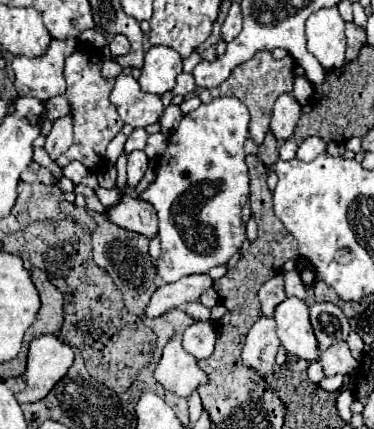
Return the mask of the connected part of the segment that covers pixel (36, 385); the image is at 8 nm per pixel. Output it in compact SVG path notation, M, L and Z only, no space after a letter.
M40 336L32 340L28 350L28 364L24 372L26 388L16 394L18 402L38 402L52 386L68 372L74 362L70 346L60 342L56 336Z

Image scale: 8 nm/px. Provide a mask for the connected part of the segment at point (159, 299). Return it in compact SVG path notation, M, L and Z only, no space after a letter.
M208 274L186 276L174 284L164 284L152 294L146 306L146 318L158 318L172 308L178 308L186 302L194 302L210 286L212 286L212 278Z

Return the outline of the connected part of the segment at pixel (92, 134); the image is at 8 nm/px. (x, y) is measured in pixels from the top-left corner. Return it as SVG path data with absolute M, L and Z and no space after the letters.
M78 48L72 56L66 58L66 68L64 68L64 76L66 76L66 84L68 84L66 98L72 106L72 116L74 116L74 144L56 160L56 164L60 168L64 168L72 160L82 160L82 164L88 170L98 172L102 168L102 164L106 162L104 156L106 156L108 142L124 126L114 104L108 100L114 80L102 78L100 68L102 68L102 60L100 60L98 52L92 48Z

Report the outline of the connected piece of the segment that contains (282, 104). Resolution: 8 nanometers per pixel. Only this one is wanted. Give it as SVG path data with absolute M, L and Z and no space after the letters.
M280 94L274 104L270 122L270 130L278 138L278 142L284 142L286 138L292 136L298 118L300 118L300 104L294 98L294 94Z

